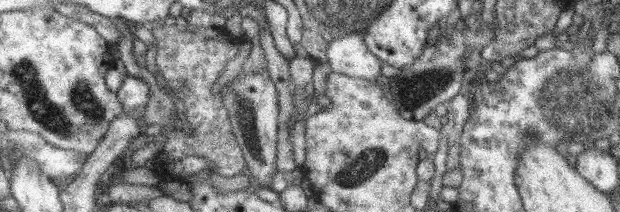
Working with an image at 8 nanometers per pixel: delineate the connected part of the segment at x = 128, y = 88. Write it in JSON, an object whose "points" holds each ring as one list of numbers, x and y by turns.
{"points":[[129,75,117,93,120,100,124,103,124,111,138,115,143,124,143,132,145,132,146,127,149,125,145,121,145,108,151,95,150,86,142,78]]}

